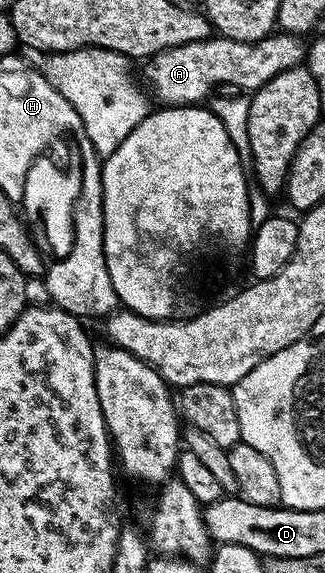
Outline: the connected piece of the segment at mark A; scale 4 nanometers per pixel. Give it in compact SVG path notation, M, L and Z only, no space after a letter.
M289 31L276 33L254 43L231 41L210 37L203 41L191 41L187 45L169 47L152 56L144 64L145 75L153 86L151 95L161 105L197 105L208 93L209 87L229 87L241 93L258 91L271 77L292 67L302 66L305 60L306 40Z

